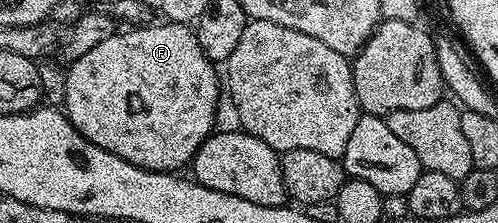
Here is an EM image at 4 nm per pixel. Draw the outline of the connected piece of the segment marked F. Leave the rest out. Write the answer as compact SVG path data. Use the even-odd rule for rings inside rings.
M160 21L157 27L152 26L136 25L131 29L121 30L115 35L106 37L106 41L102 41L102 45L94 45L94 49L90 49L90 53L82 53L82 57L71 60L69 67L72 68L69 69L68 76L64 79L62 110L74 125L74 129L78 129L78 133L82 133L82 137L86 137L86 141L98 145L98 149L106 149L110 153L122 157L122 161L130 161L130 165L138 165L147 171L176 173L181 170L179 167L187 168L191 164L200 146L209 135L213 134L214 128L217 126L217 124L215 125L216 106L220 103L220 95L222 99L222 83L221 80L220 83L216 80L217 68L212 60L206 58L202 53L202 45L198 45L198 37L191 26L167 21Z

